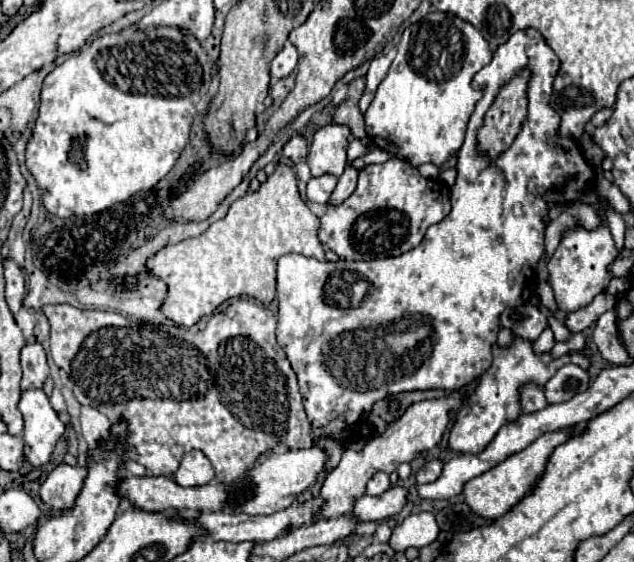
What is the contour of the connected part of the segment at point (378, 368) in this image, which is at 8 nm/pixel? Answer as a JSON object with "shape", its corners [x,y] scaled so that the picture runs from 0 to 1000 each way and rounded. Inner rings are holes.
{"shape":[[[826,52],[826,55],[814,55],[795,80],[789,80],[782,87],[782,94],[779,94],[779,105],[748,133],[748,155],[754,155],[754,158],[763,155],[763,173],[751,183],[751,194],[741,205],[741,215],[738,215],[738,226],[735,226],[735,247],[732,247],[722,276],[719,276],[719,283],[722,283],[722,294],[719,294],[722,319],[710,336],[713,375],[697,397],[688,397],[672,411],[672,418],[669,418],[669,425],[666,425],[666,432],[659,440],[653,440],[650,447],[644,447],[637,454],[628,454],[628,457],[590,461],[590,464],[546,464],[546,461],[536,461],[536,464],[524,468],[524,464],[502,464],[502,461],[479,457],[479,454],[464,454],[464,450],[448,454],[448,457],[438,461],[438,493],[435,493],[435,500],[438,500],[438,507],[435,507],[438,585],[435,585],[435,603],[438,603],[438,614],[451,625],[451,635],[454,635],[454,642],[457,642],[457,649],[461,649],[467,671],[470,671],[473,703],[476,703],[476,714],[479,714],[483,738],[486,738],[486,746],[492,753],[492,763],[511,760],[527,746],[539,746],[546,756],[562,756],[565,749],[571,749],[571,746],[577,746],[584,738],[593,714],[599,714],[599,710],[606,710],[612,703],[634,699],[634,696],[656,696],[656,692],[716,696],[716,692],[726,692],[726,689],[744,681],[748,674],[754,674],[773,653],[776,617],[779,617],[782,596],[789,589],[792,553],[798,546],[814,546],[814,543],[830,539],[842,521],[842,475],[845,475],[849,461],[858,450],[858,407],[861,407],[861,397],[858,397],[855,386],[861,379],[864,361],[902,358],[902,354],[912,351],[912,340],[934,336],[937,326],[940,326],[937,301],[921,286],[912,254],[905,247],[893,247],[893,244],[883,244],[877,237],[883,212],[874,201],[874,194],[864,187],[864,180],[868,180],[868,169],[871,169],[871,144],[874,144],[874,137],[880,130],[880,119],[883,119],[883,109],[874,98],[874,91],[861,80],[855,62],[849,62],[845,52]],[[823,119],[839,123],[839,144],[833,151],[833,212],[823,222],[823,233],[811,247],[808,262],[795,276],[789,276],[785,283],[760,279],[760,276],[751,272],[751,230],[760,222],[760,208],[770,198],[770,190],[776,187],[776,180],[779,180],[782,165],[789,162],[789,155]],[[549,593],[555,593],[555,600],[562,600],[558,607],[565,614],[524,614],[527,607],[539,603]]]}

